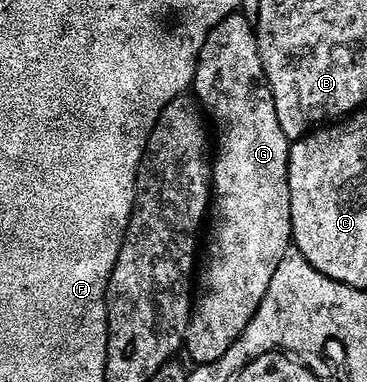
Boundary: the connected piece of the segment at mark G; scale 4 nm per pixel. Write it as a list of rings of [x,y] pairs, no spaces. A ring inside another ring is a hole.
[[[230,16],[222,23],[218,23],[218,27],[214,27],[210,31],[206,43],[200,49],[200,58],[198,59],[194,82],[194,96],[200,102],[201,110],[210,118],[211,124],[214,126],[215,136],[216,133],[220,136],[217,141],[216,138],[214,141],[214,164],[212,165],[212,197],[214,198],[210,205],[212,242],[208,245],[208,254],[205,257],[203,254],[202,257],[202,268],[198,273],[198,281],[199,284],[201,281],[204,286],[201,289],[199,286],[198,292],[195,294],[192,321],[188,325],[188,336],[186,338],[186,353],[193,357],[193,362],[196,365],[214,363],[218,359],[222,359],[222,355],[226,355],[226,351],[230,351],[230,347],[234,347],[234,343],[240,338],[242,331],[246,331],[246,327],[250,327],[250,319],[254,319],[258,307],[262,307],[262,299],[266,299],[266,291],[270,291],[270,282],[273,281],[274,274],[278,272],[278,263],[282,263],[282,259],[294,245],[292,239],[292,212],[290,211],[290,183],[288,182],[290,142],[286,131],[282,131],[282,127],[278,123],[278,107],[274,107],[274,95],[270,91],[270,83],[266,79],[266,71],[262,67],[262,55],[258,51],[258,39],[256,38],[253,22],[249,18],[247,21],[246,18],[240,16]]]

